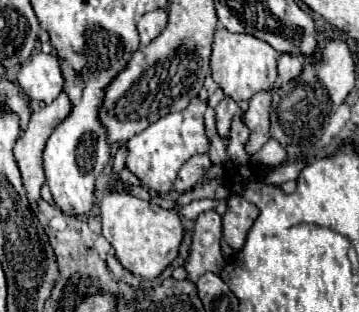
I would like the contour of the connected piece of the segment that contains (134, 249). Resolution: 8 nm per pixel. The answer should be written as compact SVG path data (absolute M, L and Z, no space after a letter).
M111 192L101 200L103 236L117 250L117 260L139 278L155 280L179 254L183 224L175 210L163 210L157 204L139 200L125 192Z

